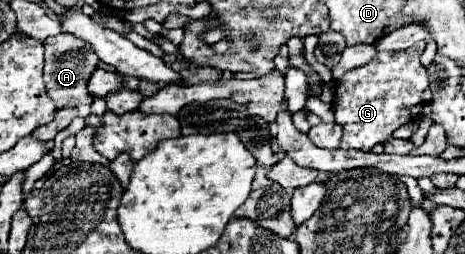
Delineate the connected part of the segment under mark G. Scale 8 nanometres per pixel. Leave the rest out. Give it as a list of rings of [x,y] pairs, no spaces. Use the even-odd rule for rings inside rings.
[[[416,42],[412,47],[398,52],[378,52],[368,64],[346,72],[336,82],[334,116],[344,134],[340,148],[372,150],[378,142],[392,136],[396,128],[412,122],[422,112],[422,92],[428,88],[426,68],[420,62],[426,42]]]

